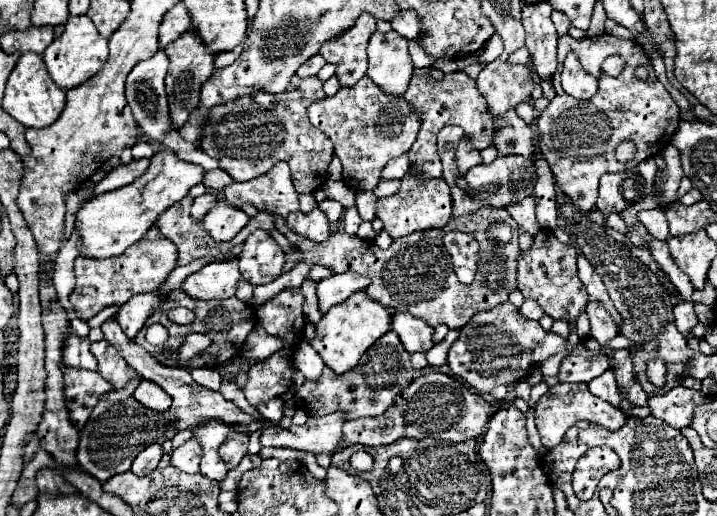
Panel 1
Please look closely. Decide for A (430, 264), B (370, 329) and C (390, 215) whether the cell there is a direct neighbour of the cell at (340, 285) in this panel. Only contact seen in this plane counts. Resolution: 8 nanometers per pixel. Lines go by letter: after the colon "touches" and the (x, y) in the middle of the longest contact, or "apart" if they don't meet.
A: touches (357, 273)
B: touches (343, 300)
C: apart

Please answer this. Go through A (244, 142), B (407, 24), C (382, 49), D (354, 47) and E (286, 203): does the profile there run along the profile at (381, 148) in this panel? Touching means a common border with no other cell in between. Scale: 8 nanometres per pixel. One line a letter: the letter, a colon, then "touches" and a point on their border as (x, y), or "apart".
A: touches (316, 127)
B: apart
C: touches (380, 88)
D: touches (355, 82)
E: apart

